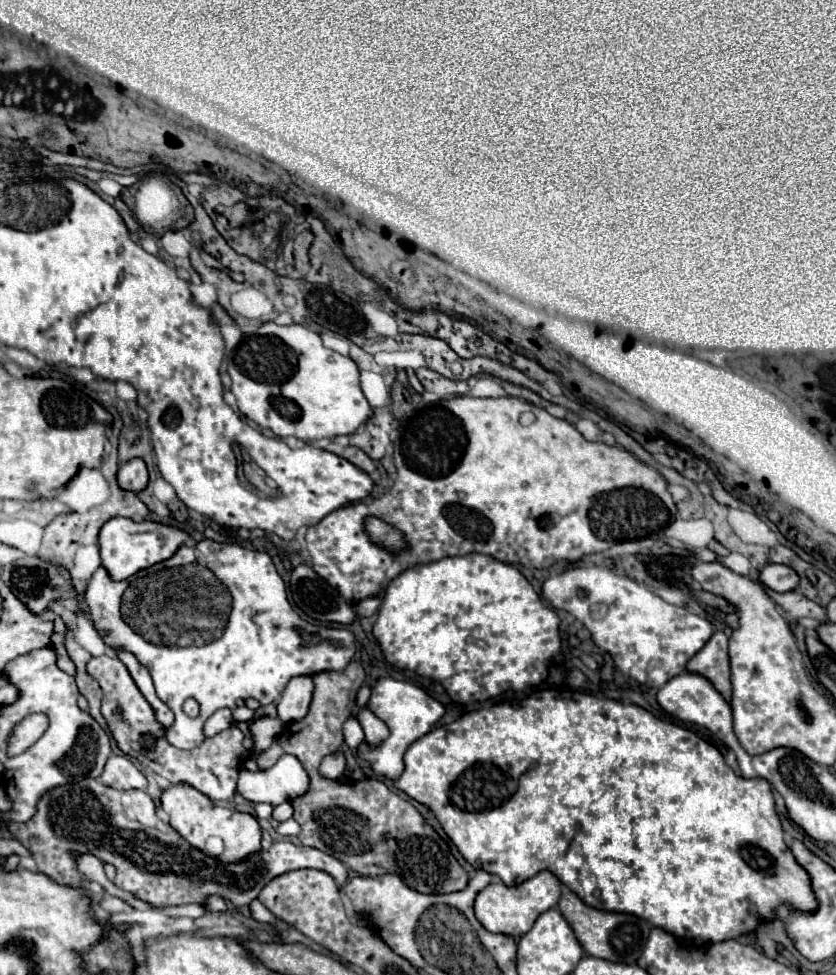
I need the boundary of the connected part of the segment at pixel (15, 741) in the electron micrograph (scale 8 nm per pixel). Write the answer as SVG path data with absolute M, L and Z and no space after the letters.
M31 714L27 716L25 720L21 720L15 730L13 730L13 736L9 740L9 754L15 756L23 750L27 750L33 742L37 742L41 738L41 734L45 732L47 728L47 718L43 714Z

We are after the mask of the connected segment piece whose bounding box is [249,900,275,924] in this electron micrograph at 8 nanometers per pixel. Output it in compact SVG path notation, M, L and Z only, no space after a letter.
M253 900L253 902L249 904L249 908L251 908L251 916L253 916L257 922L269 922L269 924L275 922L275 916L273 916L259 900Z

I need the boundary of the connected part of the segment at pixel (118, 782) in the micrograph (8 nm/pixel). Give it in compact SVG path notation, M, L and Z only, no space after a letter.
M117 754L109 756L105 770L101 774L101 782L117 790L131 790L131 788L145 790L147 788L147 778L137 770L137 766L129 758L117 756Z

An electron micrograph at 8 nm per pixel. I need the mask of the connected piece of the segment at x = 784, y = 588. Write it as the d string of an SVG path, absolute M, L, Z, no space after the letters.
M767 564L761 572L759 572L759 580L763 586L775 590L775 592L789 592L797 588L797 572L791 570L789 566L783 564Z

